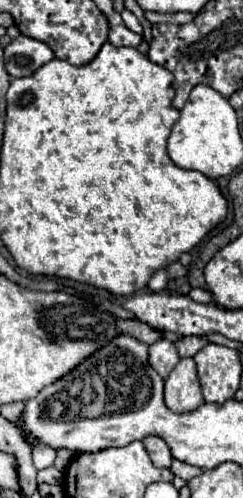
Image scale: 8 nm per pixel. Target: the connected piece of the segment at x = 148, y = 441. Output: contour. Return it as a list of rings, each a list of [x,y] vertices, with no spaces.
[[[146,437],[142,443],[144,443],[146,451],[150,453],[150,459],[156,467],[170,467],[172,453],[162,437]]]

